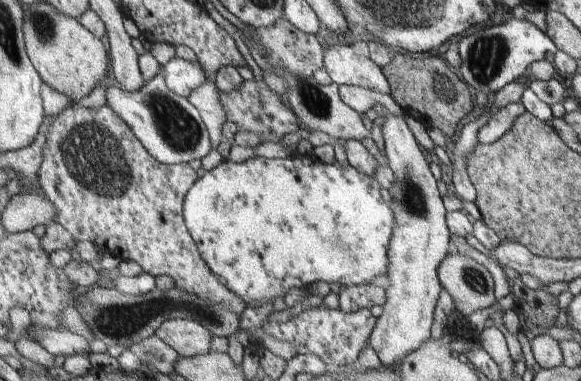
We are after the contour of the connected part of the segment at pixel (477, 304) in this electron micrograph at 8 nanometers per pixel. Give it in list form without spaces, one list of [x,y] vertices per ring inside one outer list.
[[[452,250],[439,266],[443,288],[463,316],[494,306],[495,280],[490,270],[472,258]]]

